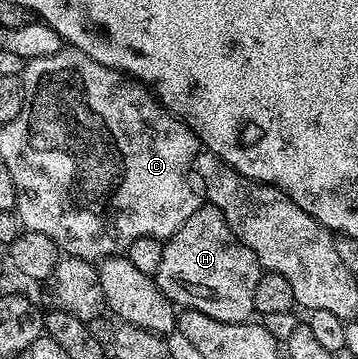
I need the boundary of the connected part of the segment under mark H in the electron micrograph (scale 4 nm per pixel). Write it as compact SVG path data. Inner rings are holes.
M208 202L203 203L192 214L192 218L188 218L188 222L184 222L184 226L180 226L180 230L176 230L164 240L164 258L160 262L160 270L156 277L158 288L166 295L170 301L179 309L189 310L206 314L208 318L216 318L220 322L236 322L237 324L247 323L255 315L254 299L256 298L256 282L260 282L264 269L260 261L256 258L256 254L252 254L252 250L248 250L248 246L244 246L244 242L240 242L236 238L236 234L232 234L232 230L228 226L228 222L224 218L224 214L216 206L212 206Z

